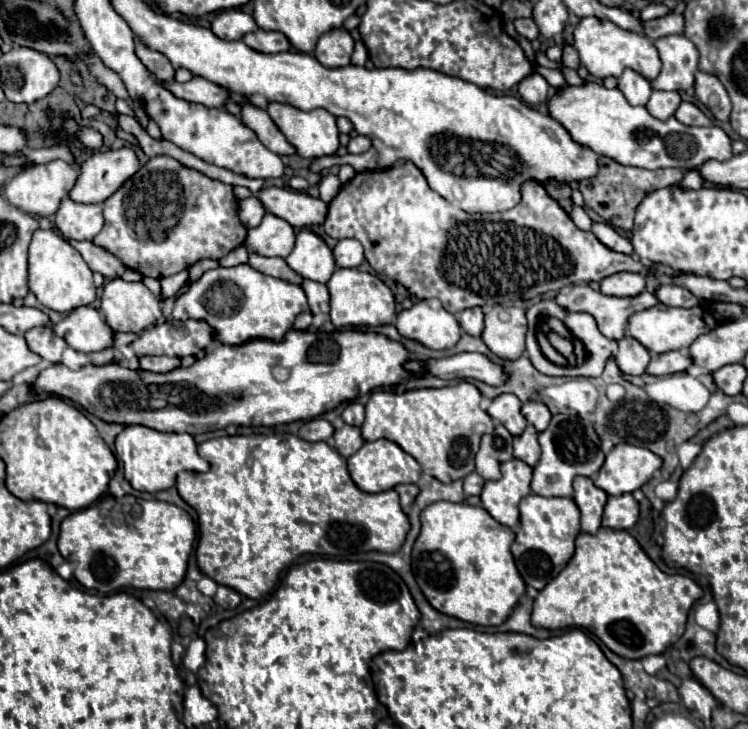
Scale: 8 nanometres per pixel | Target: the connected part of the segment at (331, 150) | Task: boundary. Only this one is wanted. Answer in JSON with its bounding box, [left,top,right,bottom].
[266,103,340,159]

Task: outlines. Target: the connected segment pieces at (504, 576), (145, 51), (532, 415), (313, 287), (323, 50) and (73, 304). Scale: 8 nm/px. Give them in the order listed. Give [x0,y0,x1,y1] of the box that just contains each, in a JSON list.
[[412,501,526,625],[136,39,174,81],[522,401,552,431],[302,279,330,315],[314,29,354,67],[28,229,96,311]]

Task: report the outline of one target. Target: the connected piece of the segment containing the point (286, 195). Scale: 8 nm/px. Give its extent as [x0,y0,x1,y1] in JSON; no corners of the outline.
[256,187,328,229]

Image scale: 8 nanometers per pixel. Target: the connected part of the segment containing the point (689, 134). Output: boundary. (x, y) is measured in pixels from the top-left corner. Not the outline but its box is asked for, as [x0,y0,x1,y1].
[550,83,732,169]

